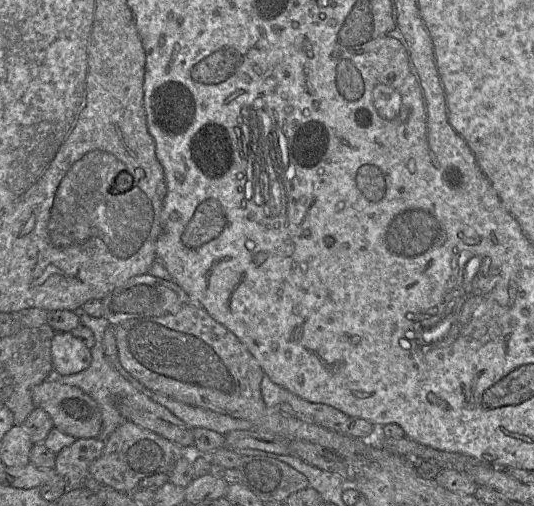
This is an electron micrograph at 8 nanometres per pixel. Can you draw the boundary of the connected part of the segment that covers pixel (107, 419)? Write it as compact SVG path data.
M81 307L73 311L78 318L80 323L88 327L94 334L95 344L90 349L91 351L91 364L90 366L76 374L61 375L56 370L52 370L47 376L45 381L58 382L61 384L68 384L70 386L76 386L83 392L89 395L98 405L101 412L101 431L97 438L102 439L104 442L108 439L111 433L126 421L118 410L118 400L123 397L128 398L138 405L141 409L153 413L158 418L165 420L173 424L176 427L188 427L181 419L176 417L172 412L162 405L154 402L144 393L136 389L126 378L124 378L107 360L104 354L103 337L105 330L110 325L108 320L103 316L99 318L88 315Z

